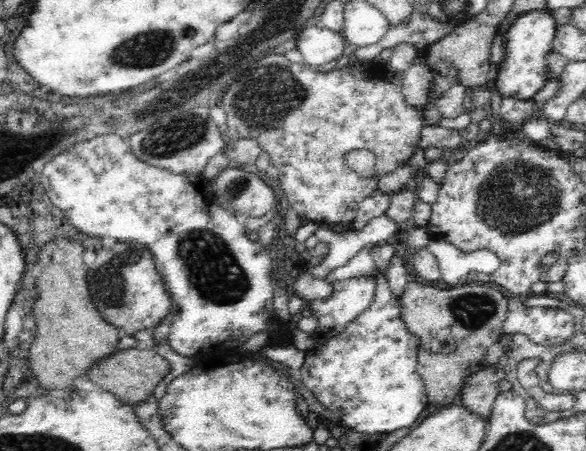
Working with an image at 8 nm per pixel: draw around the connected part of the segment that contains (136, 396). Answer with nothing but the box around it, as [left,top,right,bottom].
[87,347,171,404]

